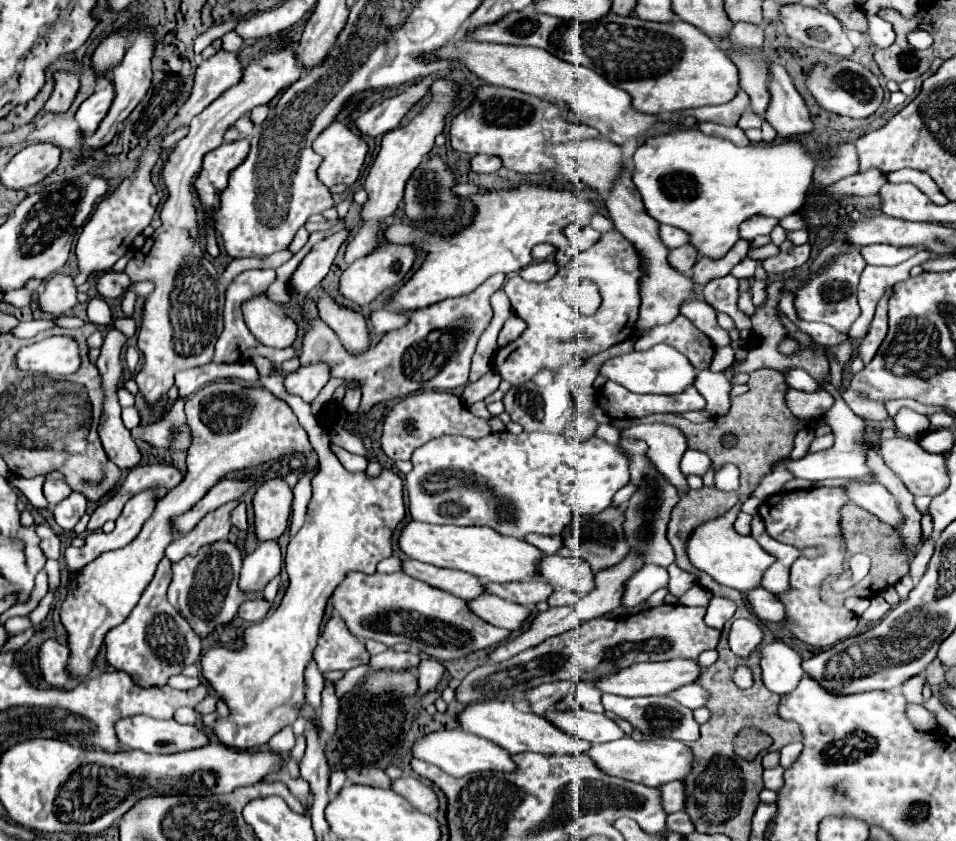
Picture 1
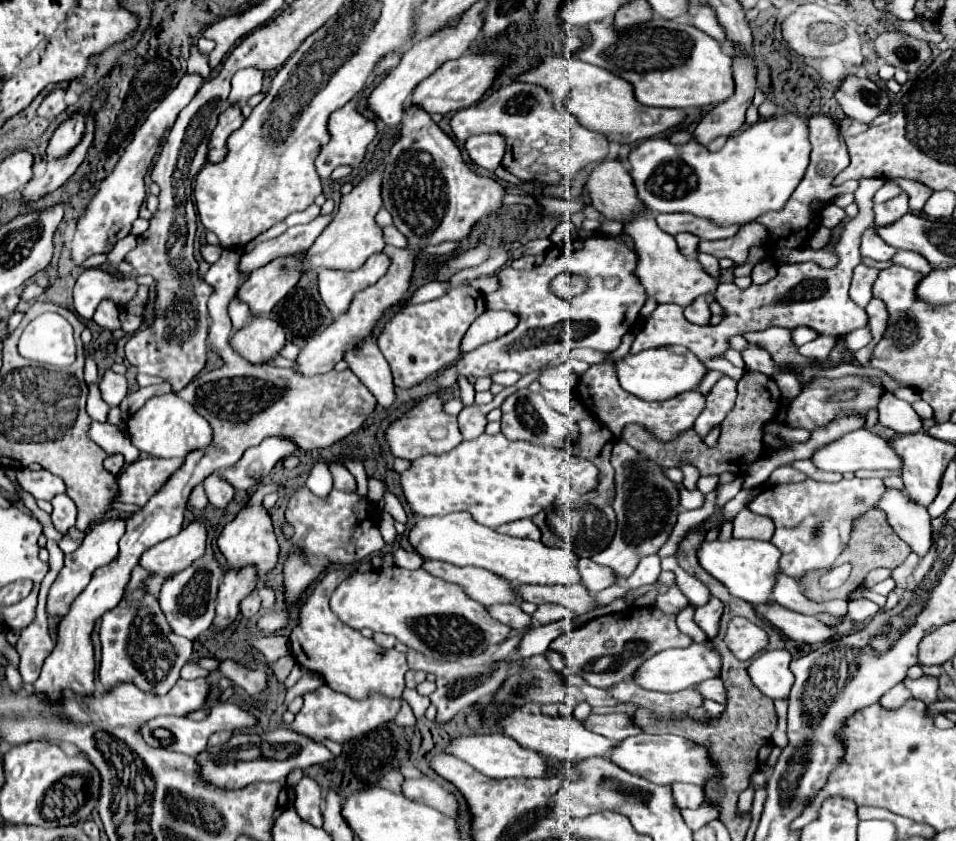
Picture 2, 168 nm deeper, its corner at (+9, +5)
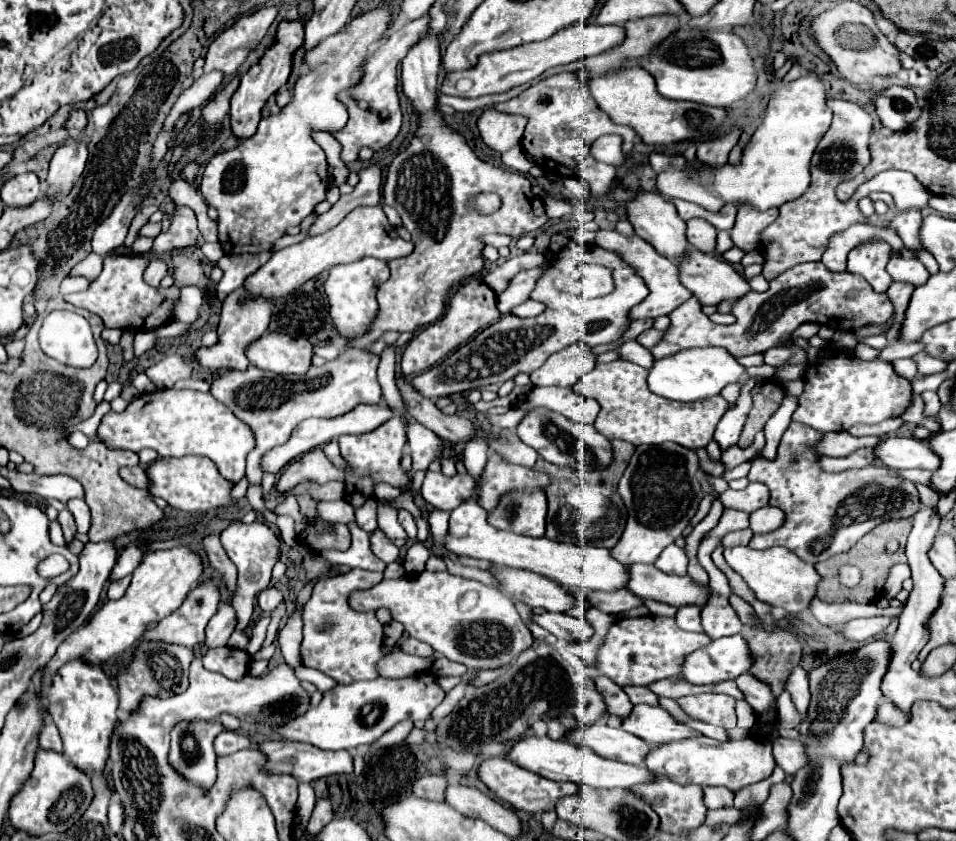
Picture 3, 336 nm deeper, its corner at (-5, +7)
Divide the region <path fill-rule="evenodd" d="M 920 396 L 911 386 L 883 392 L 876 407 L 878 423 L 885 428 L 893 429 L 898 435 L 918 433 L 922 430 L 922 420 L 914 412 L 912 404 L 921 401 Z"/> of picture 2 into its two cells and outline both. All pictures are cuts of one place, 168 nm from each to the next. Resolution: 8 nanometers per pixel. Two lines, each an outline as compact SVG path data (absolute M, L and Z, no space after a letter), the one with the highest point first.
M911 386L900 387L899 389L895 389L892 391L895 397L898 399L902 399L903 401L907 401L910 405L915 403L915 401L921 401L921 395L915 391Z
M883 392L876 411L878 423L893 429L898 435L918 433L922 430L921 417L914 412L913 406L898 399L893 393Z

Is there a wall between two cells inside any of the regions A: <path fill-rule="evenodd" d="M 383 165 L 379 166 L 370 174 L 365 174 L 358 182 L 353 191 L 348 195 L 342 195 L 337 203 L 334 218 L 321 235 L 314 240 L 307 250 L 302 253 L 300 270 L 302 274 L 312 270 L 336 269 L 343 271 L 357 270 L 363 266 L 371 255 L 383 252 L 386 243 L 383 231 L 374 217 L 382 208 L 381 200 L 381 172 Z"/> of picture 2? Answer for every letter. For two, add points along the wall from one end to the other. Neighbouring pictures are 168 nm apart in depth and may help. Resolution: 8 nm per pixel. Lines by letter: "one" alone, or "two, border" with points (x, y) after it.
A: one

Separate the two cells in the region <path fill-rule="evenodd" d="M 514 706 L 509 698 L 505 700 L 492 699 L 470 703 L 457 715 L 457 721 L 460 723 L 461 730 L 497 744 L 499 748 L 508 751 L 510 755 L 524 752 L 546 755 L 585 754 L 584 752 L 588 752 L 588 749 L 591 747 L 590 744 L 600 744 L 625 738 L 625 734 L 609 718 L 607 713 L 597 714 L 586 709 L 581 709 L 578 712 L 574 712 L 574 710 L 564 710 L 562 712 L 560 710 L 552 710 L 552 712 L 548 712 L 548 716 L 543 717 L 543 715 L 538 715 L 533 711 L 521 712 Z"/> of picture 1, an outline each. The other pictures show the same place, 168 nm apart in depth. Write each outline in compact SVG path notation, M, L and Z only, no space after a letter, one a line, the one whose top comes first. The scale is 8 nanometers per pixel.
M492 699L467 704L464 710L457 715L460 729L480 738L497 744L499 748L508 751L510 755L530 752L539 754L585 754L591 747L589 742L561 732L559 728L550 724L543 715L535 712L517 710L512 701Z
M581 709L578 712L574 712L574 710L564 710L562 712L560 710L552 710L552 712L548 712L548 716L545 717L550 721L550 724L559 728L561 732L566 732L566 734L570 736L581 738L581 740L585 740L590 744L600 744L625 738L625 734L620 730L618 725L609 718L607 713L597 714L596 712L591 712L586 709Z

